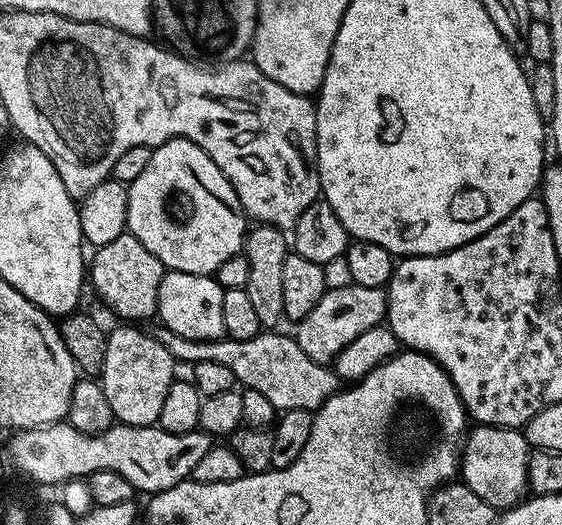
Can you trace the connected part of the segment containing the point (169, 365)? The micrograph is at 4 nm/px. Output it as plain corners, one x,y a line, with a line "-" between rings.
136,325
120,326
124,327
107,332
106,365
102,376
106,401
110,401
115,422
131,427
151,427
160,422
162,404
166,401
166,393
174,381
175,375
172,374
178,370
178,364
155,334
147,335

